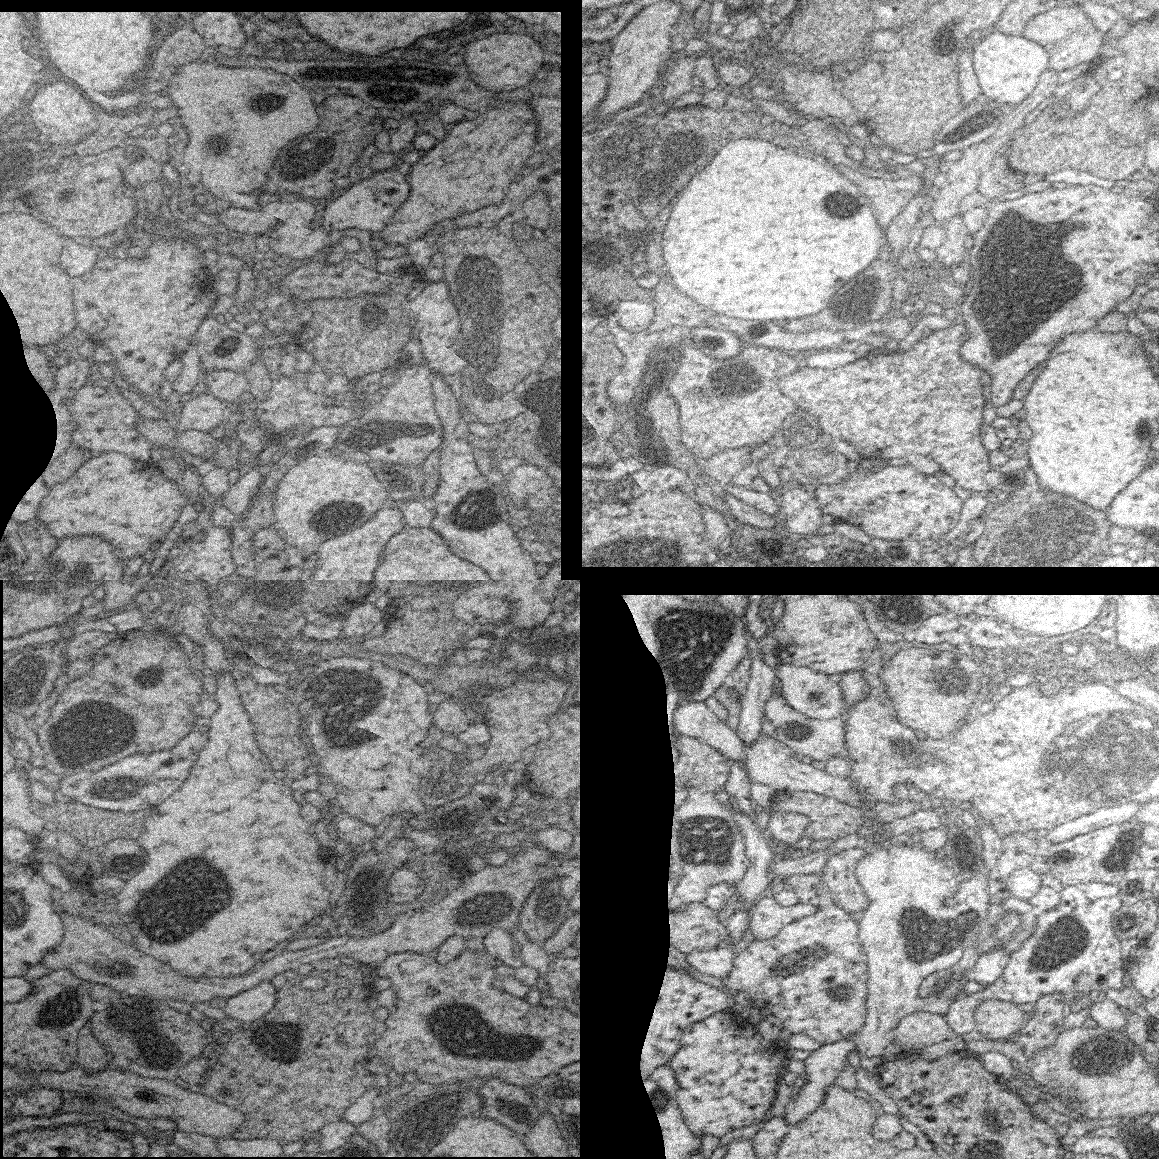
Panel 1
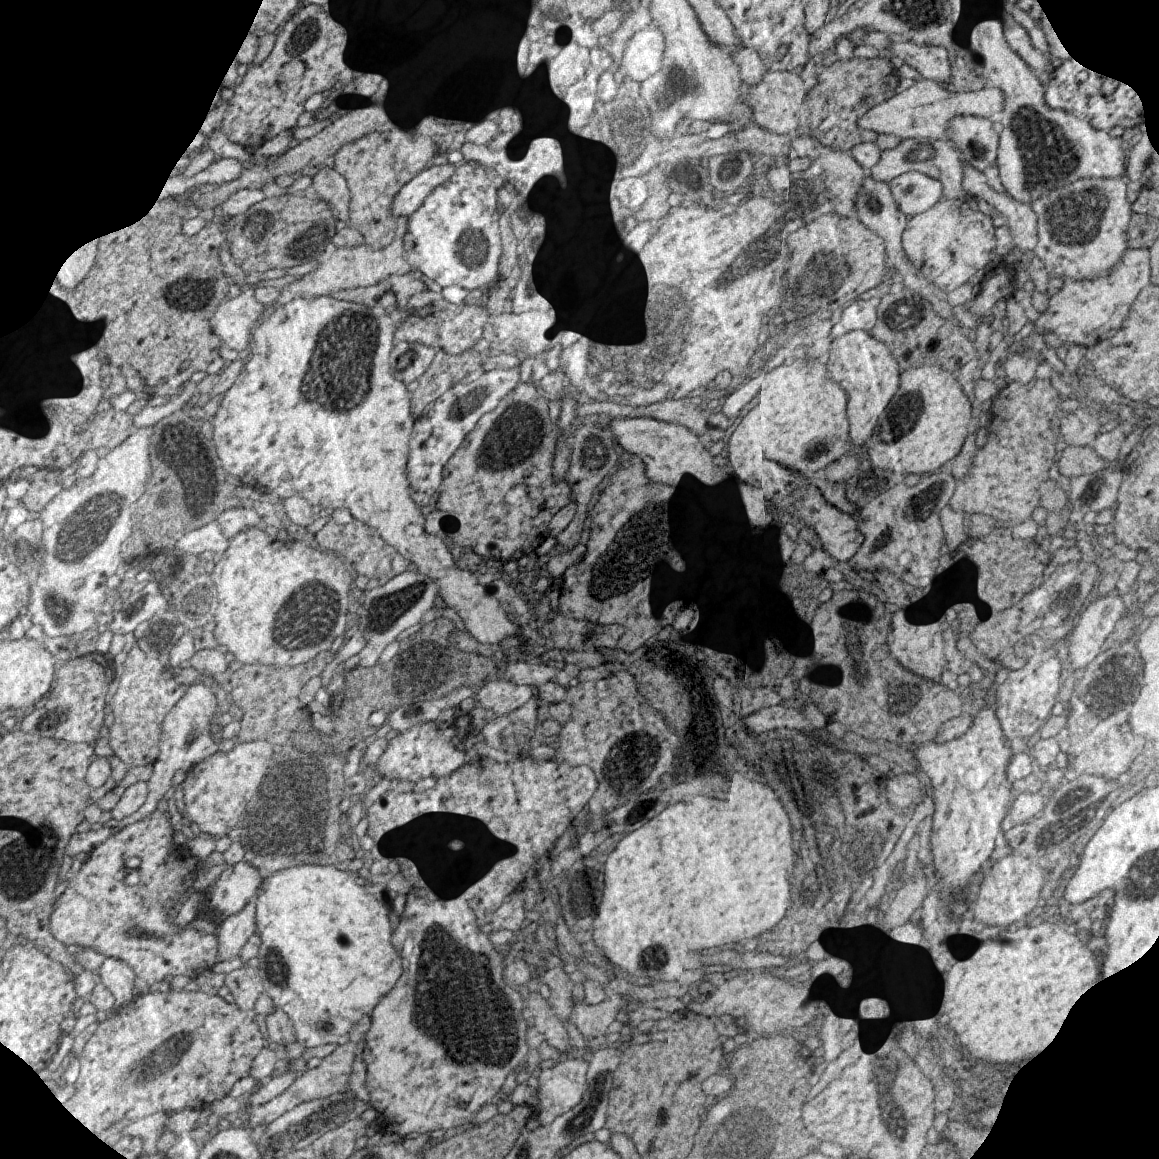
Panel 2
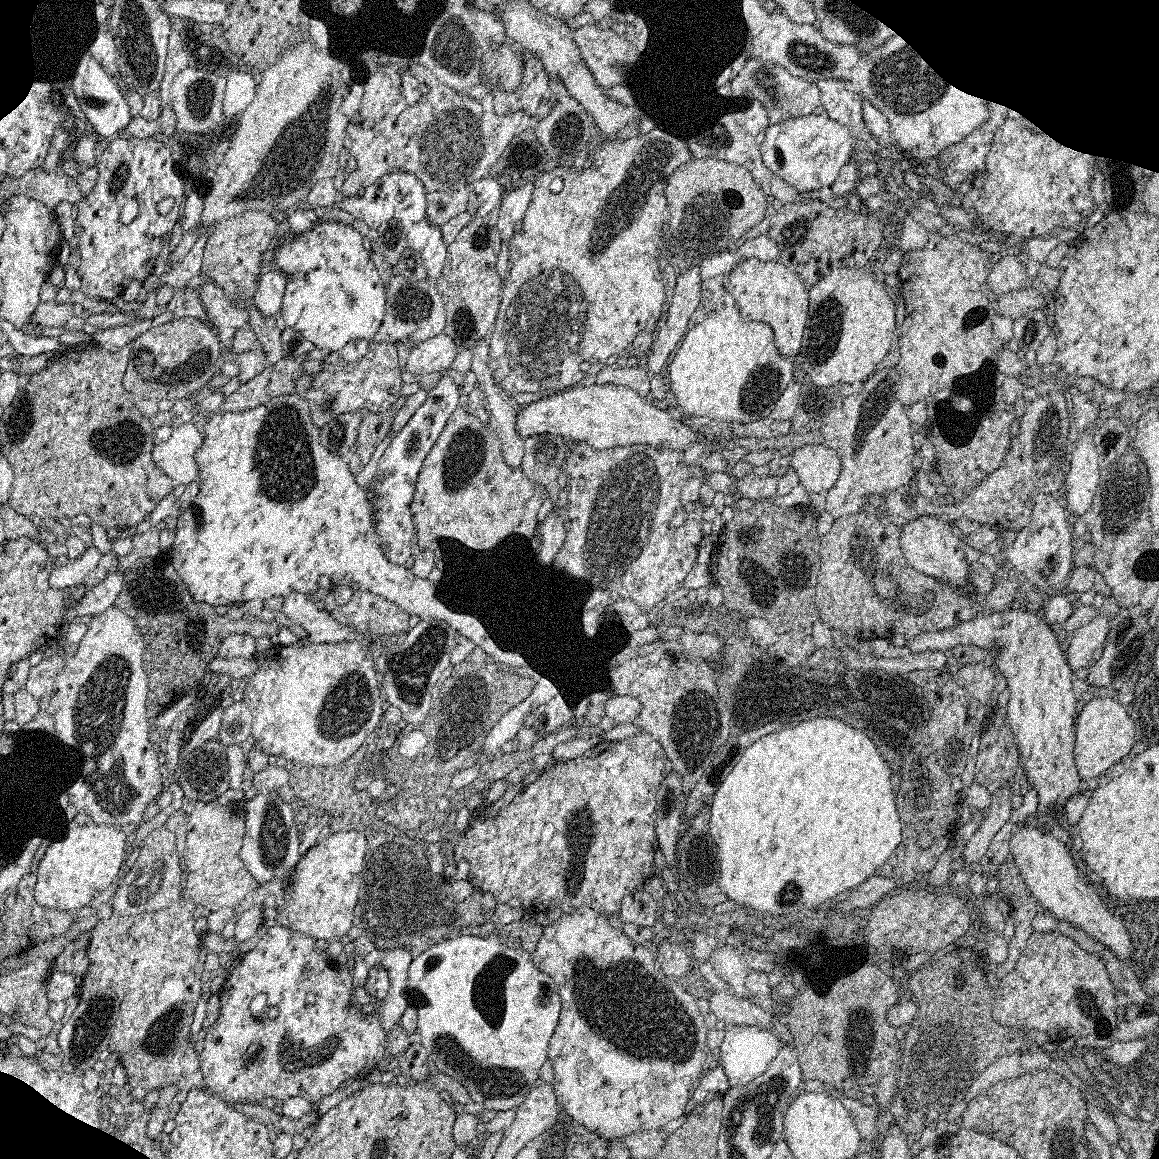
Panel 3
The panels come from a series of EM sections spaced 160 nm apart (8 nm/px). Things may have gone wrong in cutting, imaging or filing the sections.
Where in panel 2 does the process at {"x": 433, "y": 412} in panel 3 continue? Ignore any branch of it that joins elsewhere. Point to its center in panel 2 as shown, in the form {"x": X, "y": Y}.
{"x": 441, "y": 428}

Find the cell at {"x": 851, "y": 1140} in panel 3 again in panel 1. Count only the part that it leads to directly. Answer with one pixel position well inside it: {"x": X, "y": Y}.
{"x": 1007, "y": 65}

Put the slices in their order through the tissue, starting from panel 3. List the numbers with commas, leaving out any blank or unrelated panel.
3, 2, 1

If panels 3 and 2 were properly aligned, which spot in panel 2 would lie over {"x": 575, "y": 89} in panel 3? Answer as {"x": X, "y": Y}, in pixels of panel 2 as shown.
{"x": 753, "y": 136}

